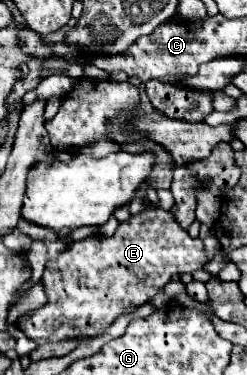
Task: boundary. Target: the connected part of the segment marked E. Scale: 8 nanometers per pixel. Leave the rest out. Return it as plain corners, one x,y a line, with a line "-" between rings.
154,207
144,209
138,215
130,217
128,221
120,223
118,231
112,237
104,237
104,235
86,237
84,241
72,243
72,249
66,247
54,261
48,261
42,275
42,285
48,301
44,307
20,315
20,329
38,345
66,341
66,339
88,341
94,335
102,333
118,315
122,315
124,309
132,305
138,307
150,301
156,293
162,291
162,287
172,279
172,275
192,273
196,269
202,269
206,261
208,259
202,241
192,239
184,229
180,229
180,225
176,225
170,211
154,209

